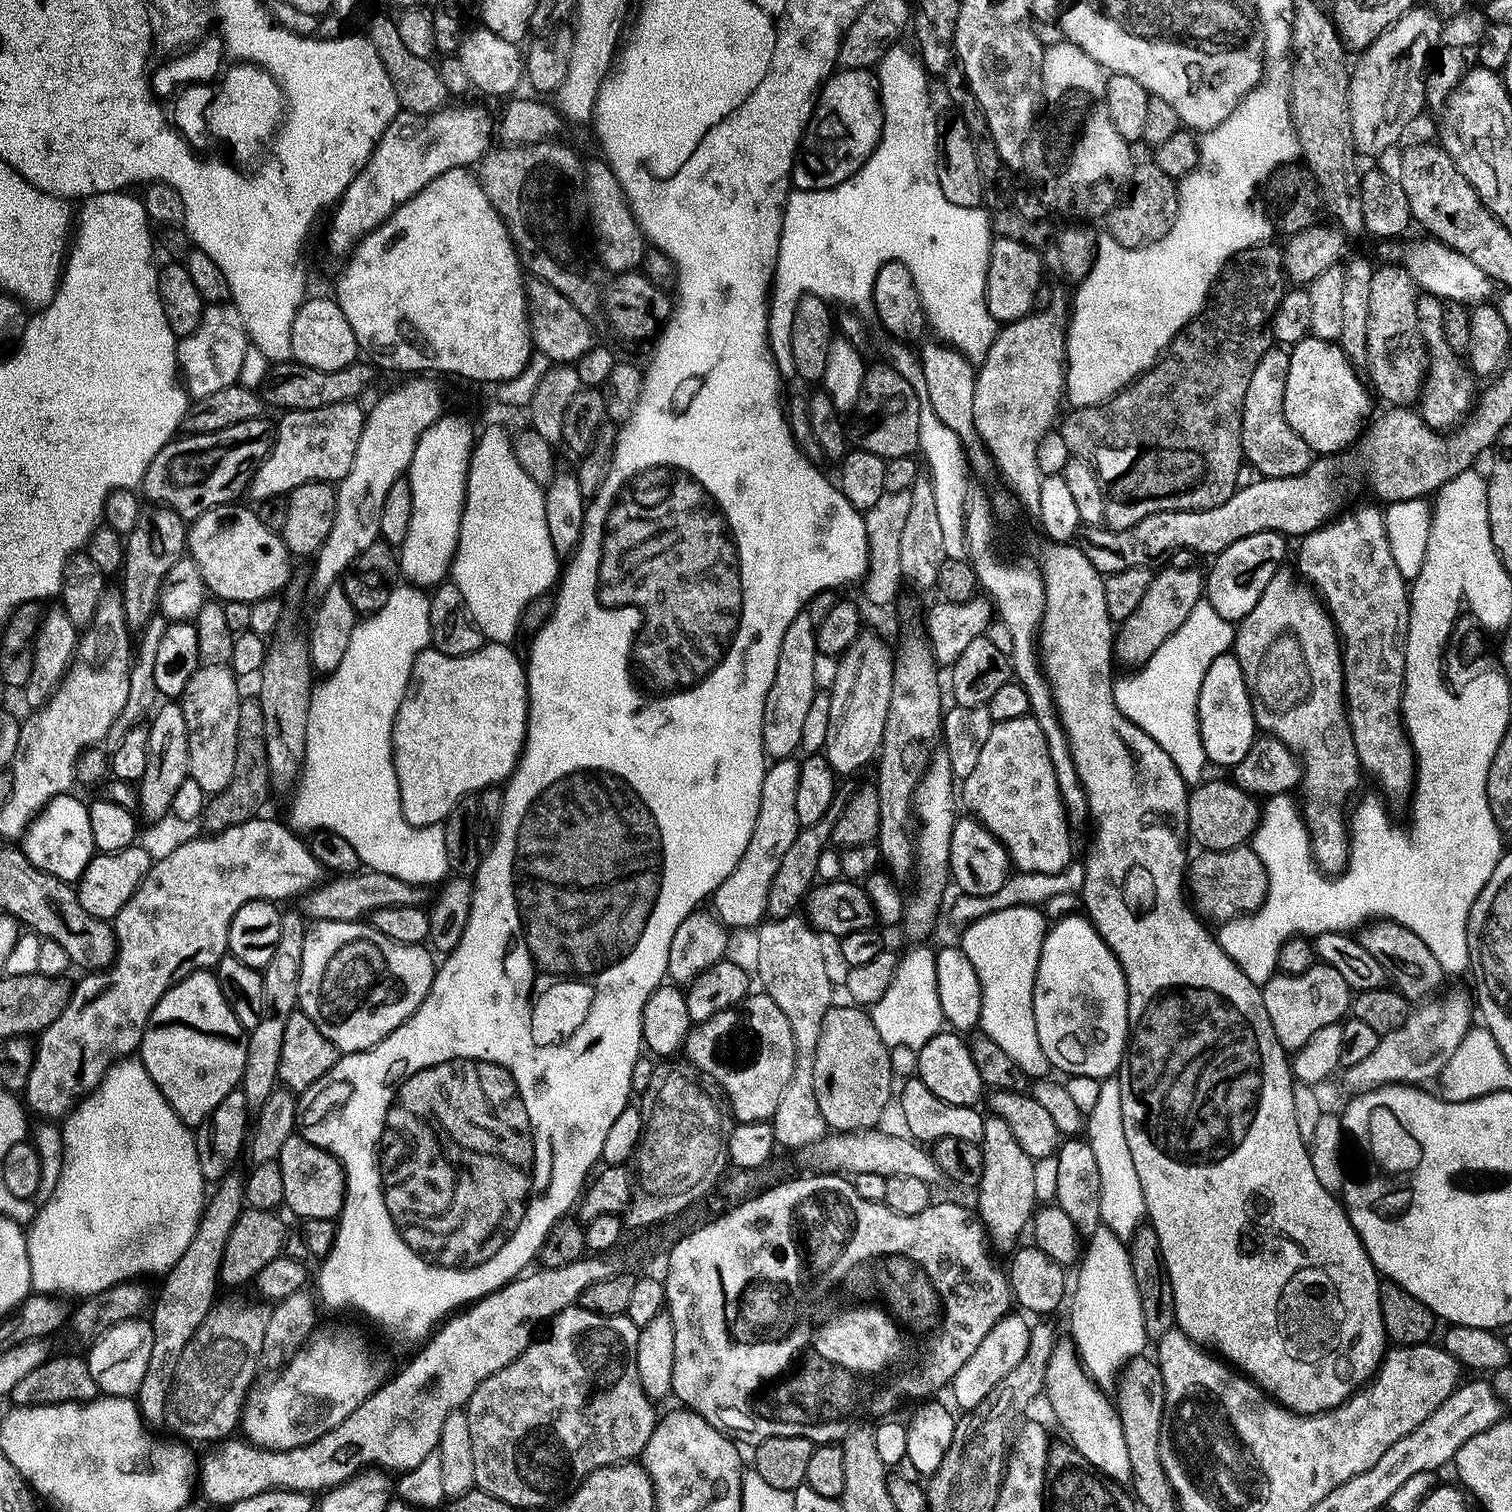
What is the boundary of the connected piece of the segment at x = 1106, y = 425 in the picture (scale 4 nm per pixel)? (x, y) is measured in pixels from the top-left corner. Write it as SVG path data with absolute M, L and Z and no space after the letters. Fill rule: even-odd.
M1269 242L1245 250L1247 256L1241 257L1225 277L1216 306L1205 309L1200 318L1173 340L1166 357L1155 368L1145 372L1123 392L1116 393L1108 403L1069 411L1069 416L1063 417L1064 425L1062 420L1058 428L1068 445L1079 443L1081 451L1087 452L1100 443L1100 434L1105 434L1102 436L1106 445L1120 448L1124 462L1120 466L1124 468L1146 444L1202 450L1210 462L1210 476L1208 484L1196 494L1196 502L1202 502L1202 510L1226 506L1228 497L1234 498L1237 492L1233 484L1242 480L1240 467L1246 464L1242 442L1244 403L1246 390L1250 390L1250 378L1254 378L1254 360L1232 356L1230 338L1260 326L1266 316L1273 320L1289 291L1284 248L1275 248L1274 244ZM1216 332L1218 338L1224 338L1222 352L1214 350L1206 340L1216 338Z

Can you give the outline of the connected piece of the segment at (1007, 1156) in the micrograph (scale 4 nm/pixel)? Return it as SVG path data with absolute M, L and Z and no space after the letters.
M995 1118L985 1119L982 1149L985 1172L982 1174L978 1187L978 1193L980 1193L978 1219L983 1224L989 1241L994 1242L995 1251L1011 1253L1021 1243L1021 1241L1019 1242L1020 1235L1027 1228L1029 1231L1030 1225L1037 1215L1038 1201L1035 1196L1037 1161L1032 1160L1030 1154L1026 1154L1026 1150L1022 1150L1022 1146L1018 1146L1018 1138L1014 1138L1010 1126L1006 1126L1004 1120Z

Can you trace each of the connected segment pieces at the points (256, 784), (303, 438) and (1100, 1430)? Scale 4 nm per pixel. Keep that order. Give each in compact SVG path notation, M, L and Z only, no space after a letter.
M247 715L241 716L238 725L238 758L234 758L234 778L230 778L230 786L222 790L216 796L207 801L202 817L202 824L205 824L212 834L219 834L230 830L236 826L242 826L246 822L257 819L264 808L264 803L268 800L268 795L273 795L272 775L270 774L270 764L268 762L268 751L266 750L266 726L262 722L250 724Z
M359 403L335 404L326 406L322 410L310 410L309 412L283 413L284 421L274 432L274 443L267 457L259 461L254 475L250 480L250 495L256 500L272 500L275 496L287 497L289 492L298 490L303 484L331 484L339 485L351 472L354 466L354 458L358 451L358 444L362 439L366 412L360 409Z
M1057 1343L1052 1354L1047 1370L1045 1397L1061 1426L1069 1433L1069 1443L1076 1452L1082 1454L1089 1467L1109 1481L1129 1485L1133 1478L1133 1466L1119 1409L1085 1371L1075 1345L1067 1343Z

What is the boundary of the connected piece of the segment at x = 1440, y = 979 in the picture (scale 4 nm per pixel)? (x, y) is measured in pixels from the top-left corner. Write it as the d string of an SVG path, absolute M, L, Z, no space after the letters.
M1392 920L1369 923L1359 933L1358 939L1384 968L1387 979L1396 991L1402 993L1409 1002L1424 1002L1435 997L1435 992L1443 986L1444 980L1446 981L1446 973L1442 970L1438 958L1434 958L1430 946L1426 946L1426 942L1418 938L1418 934L1406 930Z

